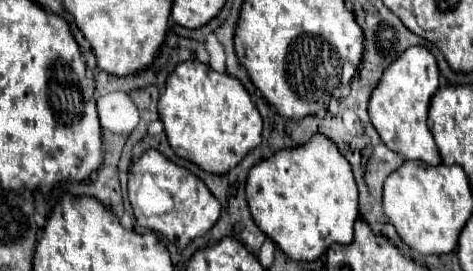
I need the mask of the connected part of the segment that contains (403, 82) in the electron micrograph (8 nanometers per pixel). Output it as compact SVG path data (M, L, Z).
M411 46L403 56L399 56L383 74L381 84L371 94L369 118L379 132L383 144L393 152L401 154L405 160L419 160L429 166L441 164L439 150L427 128L427 110L433 94L441 84L441 72L435 56L423 46Z

